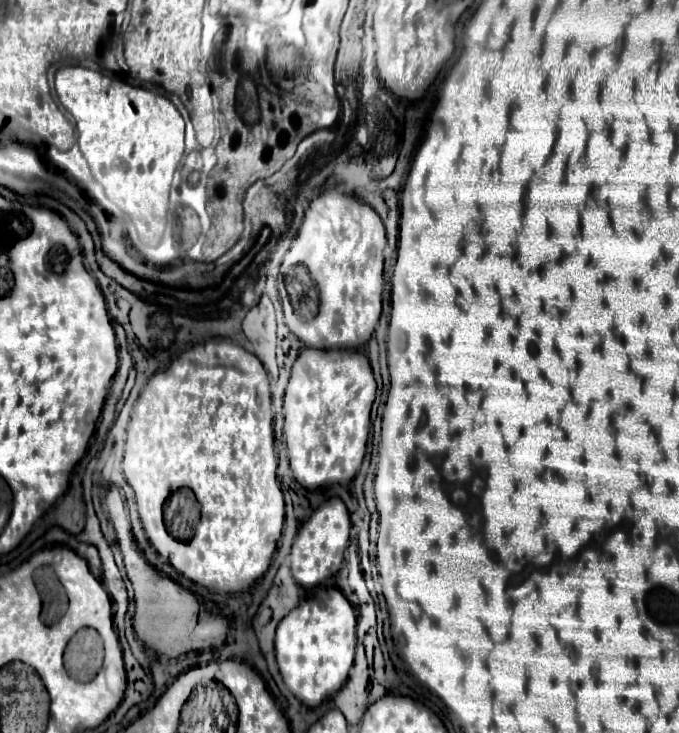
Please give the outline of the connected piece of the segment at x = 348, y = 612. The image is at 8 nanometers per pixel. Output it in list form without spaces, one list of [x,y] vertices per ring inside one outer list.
[[[321,588],[317,590],[311,598],[303,600],[299,604],[299,608],[295,608],[295,612],[289,612],[277,628],[277,636],[275,636],[275,654],[277,654],[277,664],[279,664],[279,672],[283,676],[285,686],[291,690],[291,694],[301,700],[305,706],[315,708],[319,706],[327,696],[335,694],[347,680],[349,668],[353,666],[353,656],[355,656],[355,610],[353,606],[347,602],[347,598],[341,594],[341,590],[337,588]]]

